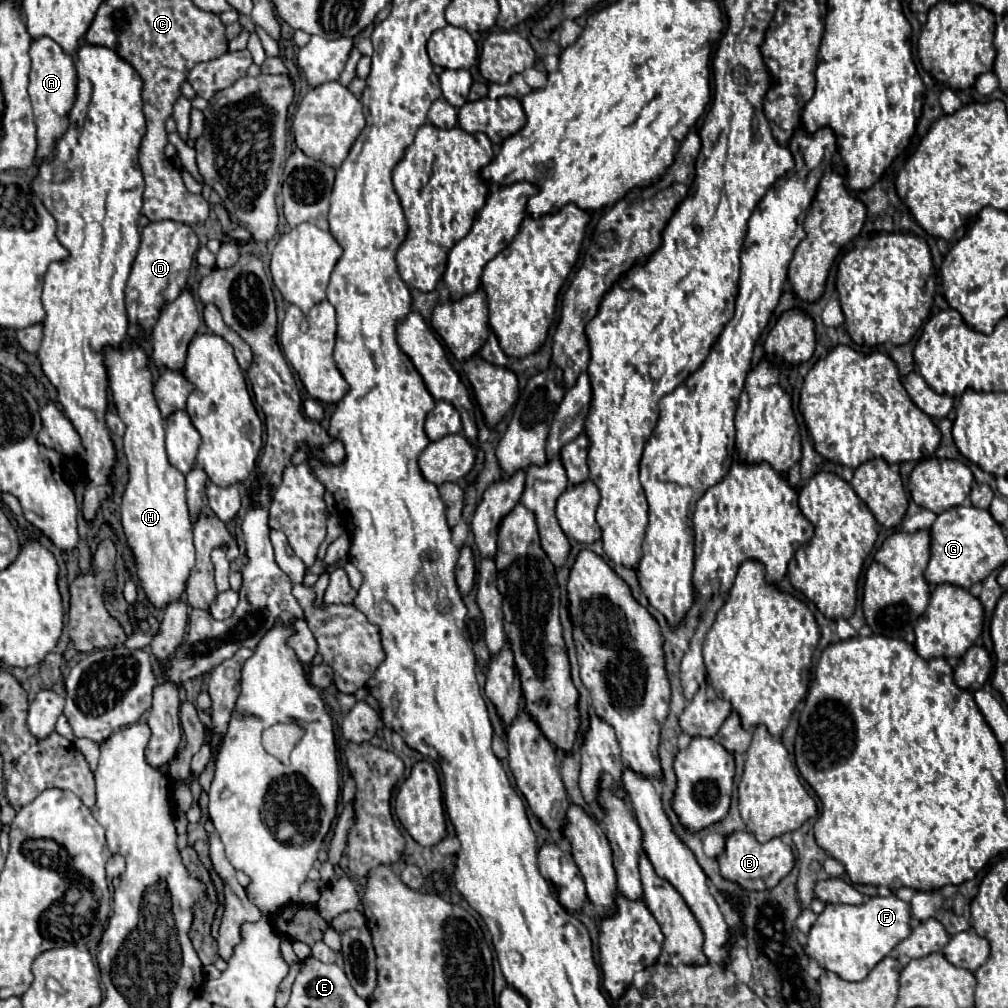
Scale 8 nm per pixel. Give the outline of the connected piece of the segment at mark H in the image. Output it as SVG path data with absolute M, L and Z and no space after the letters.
M132 345L130 349L106 349L104 351L104 363L110 377L110 389L112 397L118 409L118 417L126 423L124 433L124 453L128 459L128 485L122 495L122 529L126 535L126 541L130 545L130 551L136 561L136 577L140 581L142 591L148 597L148 603L156 609L164 609L174 601L182 599L182 593L186 591L188 575L194 567L194 545L192 545L192 523L188 515L186 505L186 483L184 475L176 471L166 457L164 449L164 419L160 415L160 409L152 395L152 375L148 369L148 357L142 347Z

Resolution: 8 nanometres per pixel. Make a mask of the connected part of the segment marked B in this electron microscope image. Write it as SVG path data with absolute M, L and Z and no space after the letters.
M734 831L726 837L726 849L718 857L718 861L720 861L720 873L726 879L736 881L738 885L742 885L748 891L762 891L762 889L774 887L784 875L788 875L792 871L794 853L792 853L790 845L786 845L780 837L774 837L768 843L758 843L752 833Z

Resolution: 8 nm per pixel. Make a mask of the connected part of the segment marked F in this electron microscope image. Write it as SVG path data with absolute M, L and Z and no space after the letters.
M894 893L888 897L868 897L860 905L828 903L808 933L806 955L816 959L822 969L834 971L846 981L862 981L910 931L910 903L904 903Z

